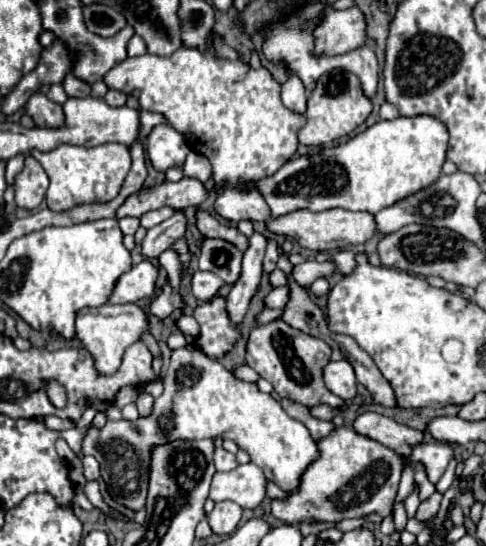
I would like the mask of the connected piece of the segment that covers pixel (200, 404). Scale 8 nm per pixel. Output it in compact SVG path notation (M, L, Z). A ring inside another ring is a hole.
M178 348L172 350L170 366L164 376L164 392L154 402L154 414L148 418L138 420L118 420L118 422L106 422L102 430L90 428L82 442L82 452L88 456L92 454L100 462L100 474L104 482L108 484L108 490L112 498L120 504L124 504L130 510L140 510L146 504L146 492L148 492L148 466L150 466L150 450L156 444L164 444L170 440L200 440L200 438L232 438L238 448L246 450L250 454L250 460L262 468L264 476L272 482L276 482L284 492L296 490L298 480L306 466L318 456L318 448L314 438L308 434L308 428L296 420L292 420L278 400L274 400L270 394L260 392L260 388L252 382L244 382L234 376L234 372L226 370L218 360L208 358L200 350L188 350Z

